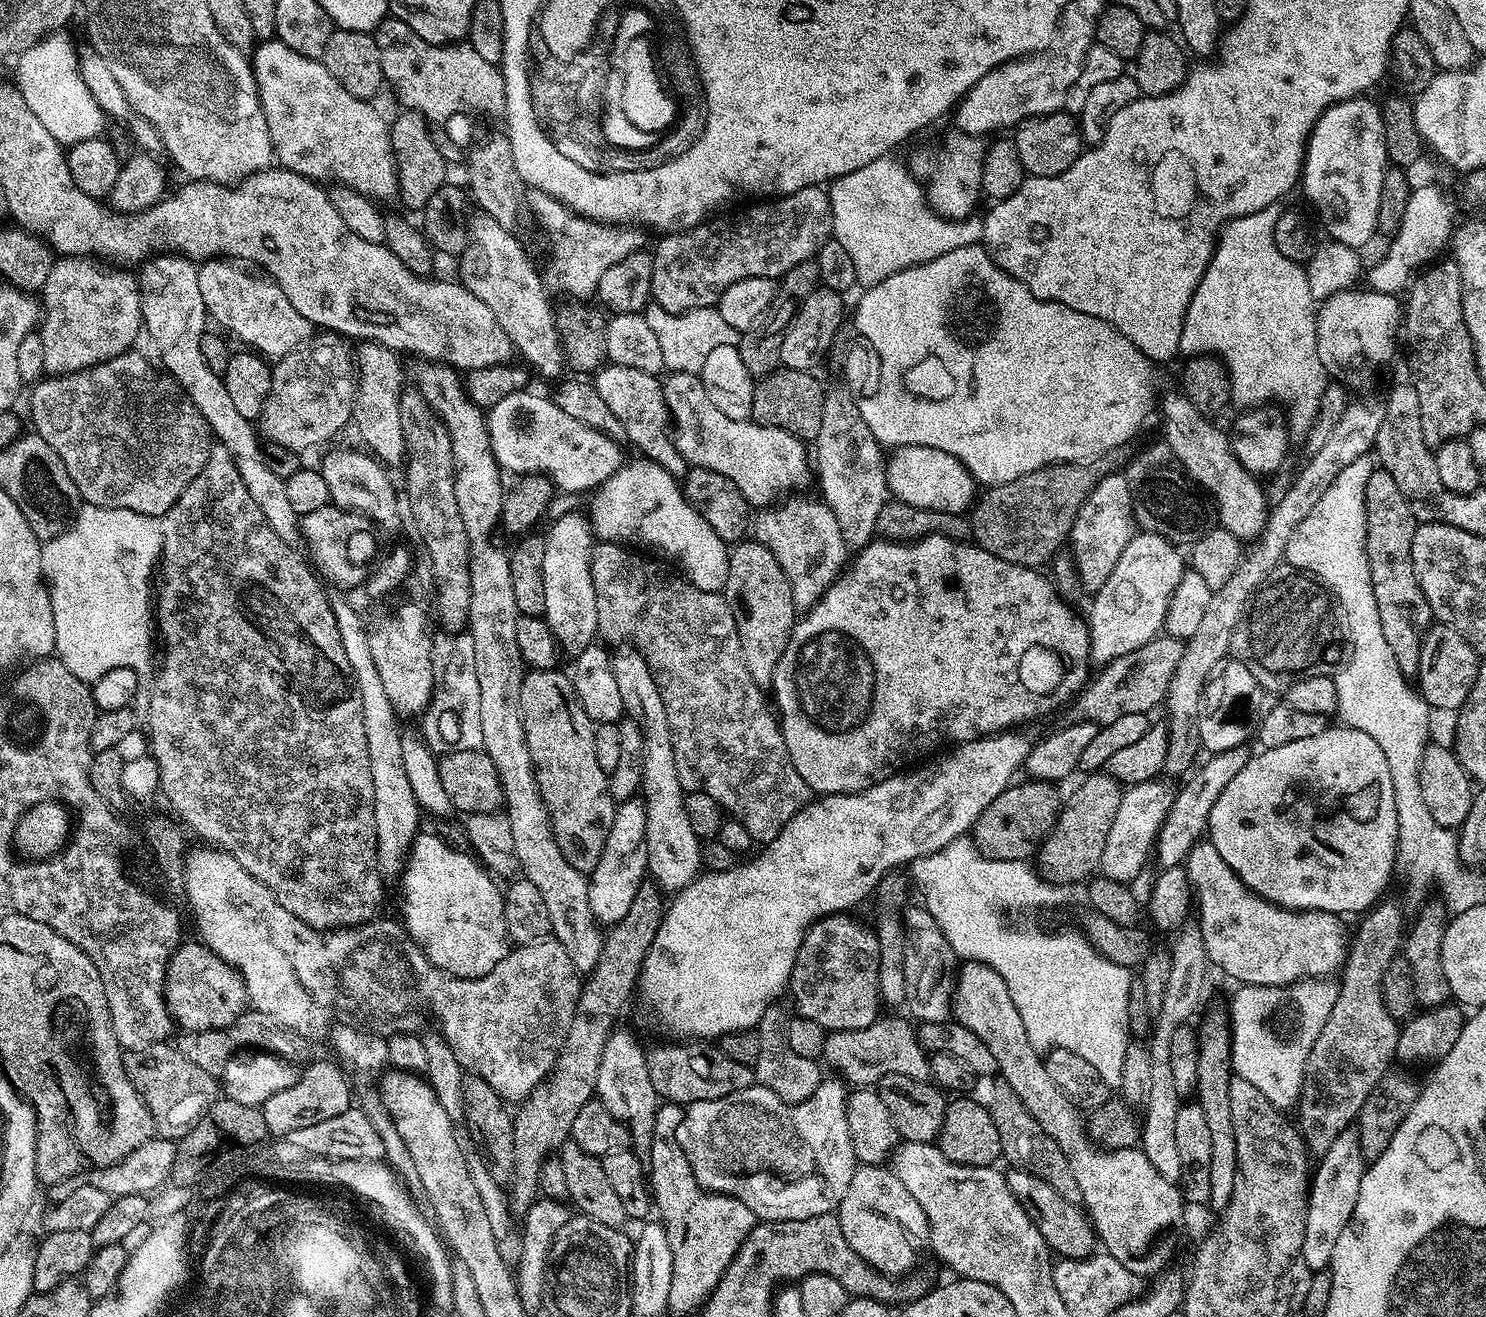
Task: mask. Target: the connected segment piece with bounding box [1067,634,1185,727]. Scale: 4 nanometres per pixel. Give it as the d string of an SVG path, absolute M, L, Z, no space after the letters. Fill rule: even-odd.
M1161 634L1156 638L1152 639L1150 642L1146 643L1145 646L1139 647L1138 650L1131 651L1130 654L1123 655L1122 658L1114 659L1108 665L1105 665L1099 672L1100 675L1096 677L1096 675L1086 684L1083 690L1073 699L1073 702L1069 705L1069 712L1067 719L1070 722L1082 722L1082 721L1090 721L1093 724L1097 724L1099 727L1104 727L1109 725L1111 722L1114 722L1117 718L1122 718L1124 714L1148 714L1151 713L1151 709L1156 707L1158 708L1164 701L1164 696L1168 692L1170 678L1173 677L1174 670L1177 669L1178 662L1181 661L1182 654L1184 653L1184 645L1185 643L1175 636L1169 636L1167 634Z

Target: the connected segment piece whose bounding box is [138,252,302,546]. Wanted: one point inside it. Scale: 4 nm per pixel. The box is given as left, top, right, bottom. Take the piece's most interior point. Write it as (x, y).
(172, 309)

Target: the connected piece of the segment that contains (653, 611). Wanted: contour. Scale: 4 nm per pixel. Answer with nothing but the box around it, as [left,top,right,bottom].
[590,542,814,841]

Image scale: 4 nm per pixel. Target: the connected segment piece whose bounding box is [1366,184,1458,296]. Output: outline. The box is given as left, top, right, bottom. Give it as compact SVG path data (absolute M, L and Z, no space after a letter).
M1424 184L1421 188L1413 187L1401 224L1391 237L1393 240L1388 253L1369 272L1367 269L1367 287L1373 292L1385 292L1391 296L1403 293L1411 285L1414 274L1431 265L1441 255L1439 252L1449 247L1457 224L1456 208L1444 197L1444 192L1438 185Z

